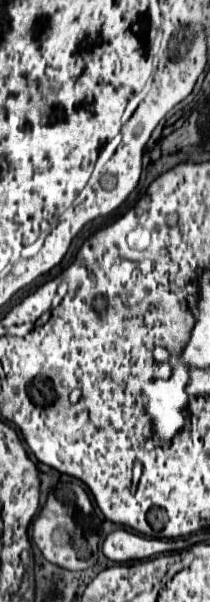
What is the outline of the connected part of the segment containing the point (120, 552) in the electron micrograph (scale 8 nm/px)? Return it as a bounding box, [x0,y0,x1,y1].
[101,529,193,563]

